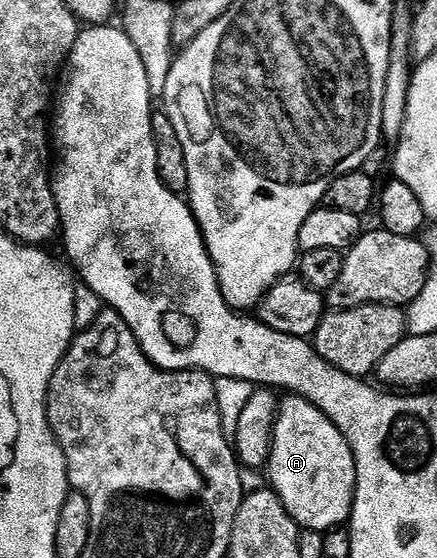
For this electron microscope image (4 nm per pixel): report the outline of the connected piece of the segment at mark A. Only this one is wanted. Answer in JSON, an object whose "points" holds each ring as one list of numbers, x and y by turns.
{"points":[[288,396,279,406,279,415,275,418,275,434,271,440,271,457,265,469,269,475,270,488,281,499,289,515,304,530,324,531,335,529,338,525,346,526,351,520,351,508,355,502,355,484,357,467,355,456,341,431,313,403,304,397]]}

